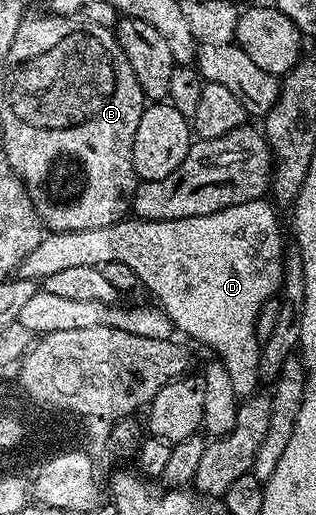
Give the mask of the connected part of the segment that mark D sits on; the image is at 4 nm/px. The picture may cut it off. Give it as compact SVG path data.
M260 200L237 204L209 216L189 216L181 220L145 220L128 217L105 228L89 228L81 232L47 232L41 244L21 260L17 274L21 278L42 280L65 268L103 267L110 262L127 264L133 268L138 285L159 298L161 307L172 327L188 334L195 342L216 350L218 361L225 364L225 372L233 380L233 392L239 399L250 398L260 389L259 351L261 344L255 335L257 316L266 302L276 297L283 288L283 230L279 227L276 207Z

